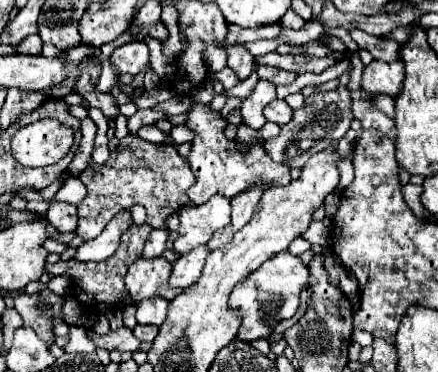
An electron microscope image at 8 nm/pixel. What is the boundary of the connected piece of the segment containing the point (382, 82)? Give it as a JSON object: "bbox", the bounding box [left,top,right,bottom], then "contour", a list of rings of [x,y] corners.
{"bbox":[362,61,404,97],"contour":[[[372,61],[364,67],[362,87],[372,95],[390,95],[398,97],[404,81],[404,63],[394,61],[392,65],[384,65],[384,61]]]}

